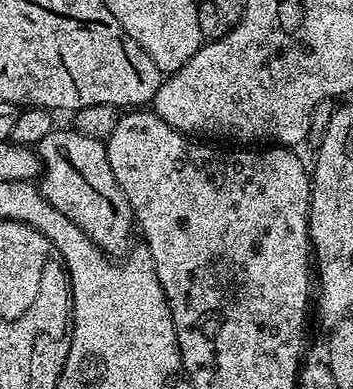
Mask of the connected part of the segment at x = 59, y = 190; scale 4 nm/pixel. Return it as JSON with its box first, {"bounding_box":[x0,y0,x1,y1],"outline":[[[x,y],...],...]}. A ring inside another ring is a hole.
{"bounding_box":[38,128,134,256],"outline":[[[53,128],[49,134],[42,136],[38,153],[42,167],[42,173],[38,179],[38,193],[41,199],[54,208],[58,208],[58,212],[62,212],[62,216],[66,216],[71,222],[78,224],[78,228],[82,228],[82,232],[88,234],[88,239],[99,250],[103,250],[109,256],[123,255],[133,245],[134,219],[122,188],[118,188],[118,180],[114,180],[114,172],[110,172],[107,145],[90,136],[82,136],[77,130],[71,128],[65,128],[65,130]]]}

